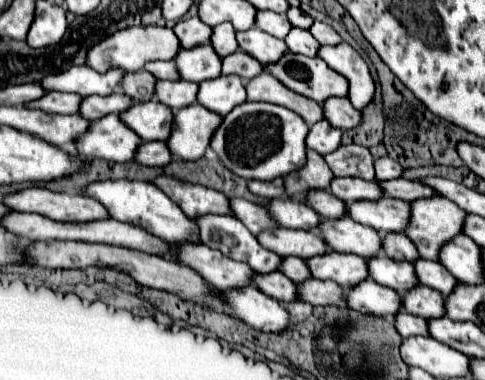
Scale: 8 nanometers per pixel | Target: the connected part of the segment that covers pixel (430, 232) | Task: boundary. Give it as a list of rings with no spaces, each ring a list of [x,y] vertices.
[[[422,198],[412,202],[412,220],[406,234],[416,244],[420,258],[440,260],[440,250],[454,236],[462,234],[466,212],[446,198]]]

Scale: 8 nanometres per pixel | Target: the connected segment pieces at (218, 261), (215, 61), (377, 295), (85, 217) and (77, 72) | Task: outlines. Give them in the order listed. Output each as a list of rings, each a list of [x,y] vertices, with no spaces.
[[[178,244],[178,258],[182,264],[198,270],[204,280],[222,292],[250,286],[256,274],[250,264],[236,262],[204,244]]]
[[[200,44],[188,50],[182,48],[176,56],[176,66],[180,70],[182,80],[202,82],[220,76],[222,58],[214,52],[212,44]]]
[[[364,280],[362,284],[346,290],[346,304],[362,314],[374,314],[382,318],[394,318],[402,308],[402,298],[386,286],[374,280]]]
[[[26,188],[12,196],[2,198],[12,210],[18,212],[36,212],[60,222],[90,222],[90,220],[106,220],[110,214],[98,200],[86,194],[66,194],[52,192],[46,188]]]
[[[72,66],[66,72],[46,76],[40,84],[50,92],[58,90],[58,92],[76,92],[80,96],[92,96],[92,94],[108,96],[120,90],[124,74],[126,74],[124,68],[110,68],[108,72],[100,74],[90,66]]]

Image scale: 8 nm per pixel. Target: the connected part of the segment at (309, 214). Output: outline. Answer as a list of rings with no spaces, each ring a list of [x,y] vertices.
[[[276,198],[264,206],[280,222],[280,226],[286,226],[286,228],[312,230],[312,228],[318,228],[318,224],[322,222],[322,218],[308,204],[302,204],[302,202]]]

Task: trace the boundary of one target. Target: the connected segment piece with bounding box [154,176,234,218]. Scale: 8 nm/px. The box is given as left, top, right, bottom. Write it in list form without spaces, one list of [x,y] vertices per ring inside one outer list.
[[[160,176],[154,180],[166,196],[170,196],[186,216],[190,218],[200,218],[206,214],[224,214],[224,216],[234,216],[230,208],[230,200],[212,188],[204,188],[198,184],[186,184],[180,180],[172,180],[168,176]]]

